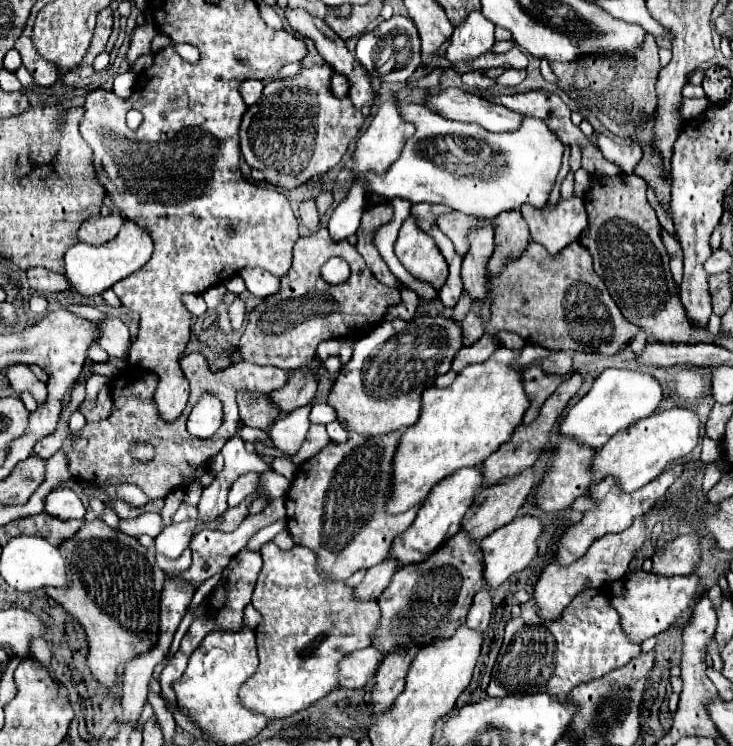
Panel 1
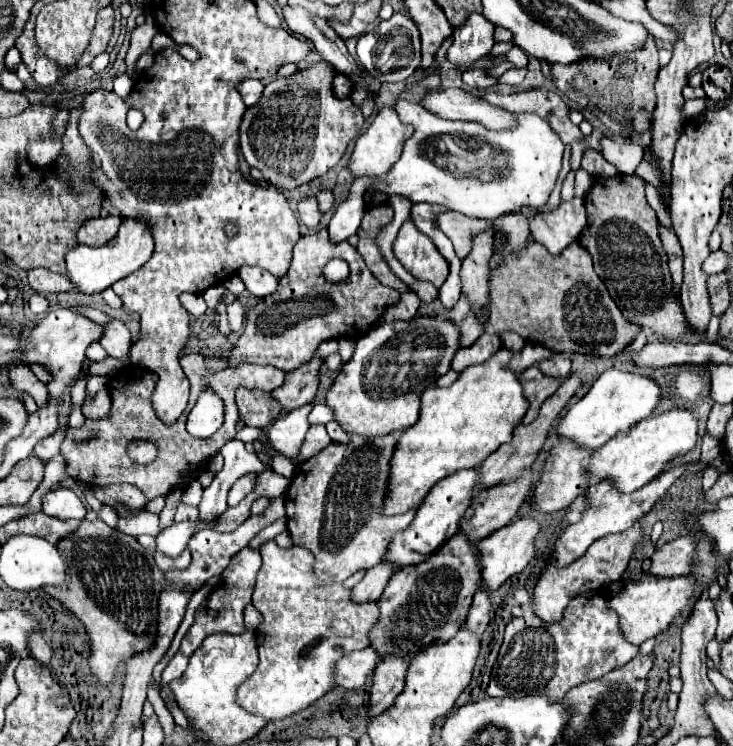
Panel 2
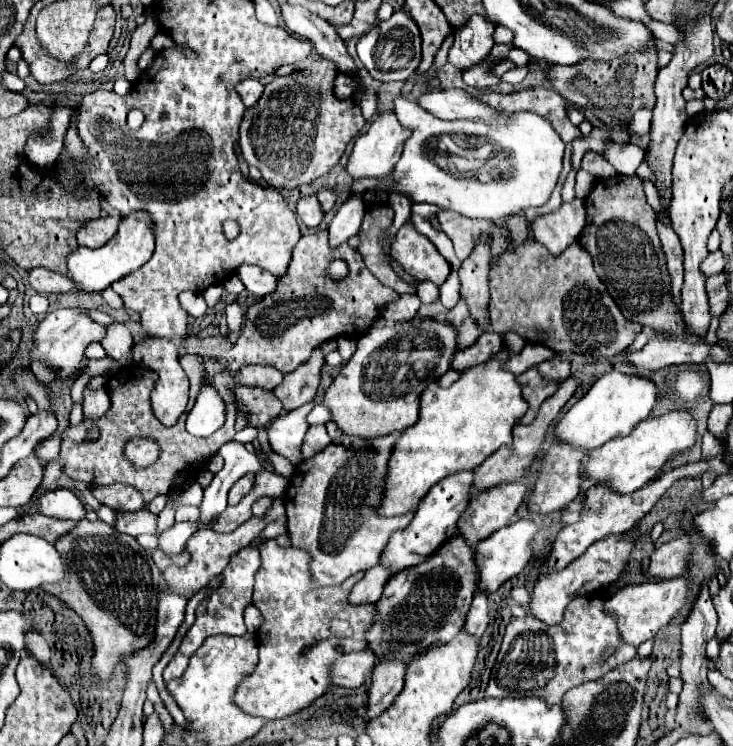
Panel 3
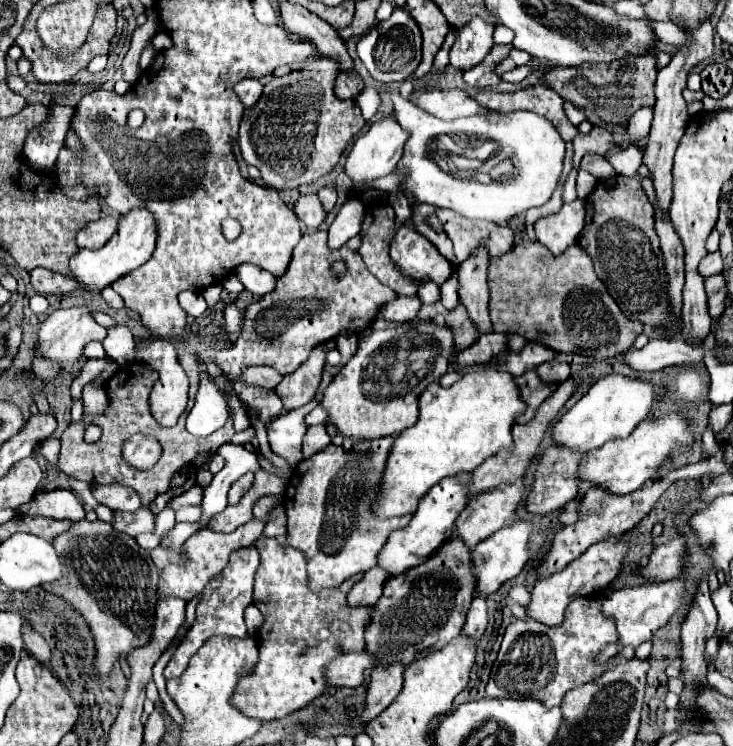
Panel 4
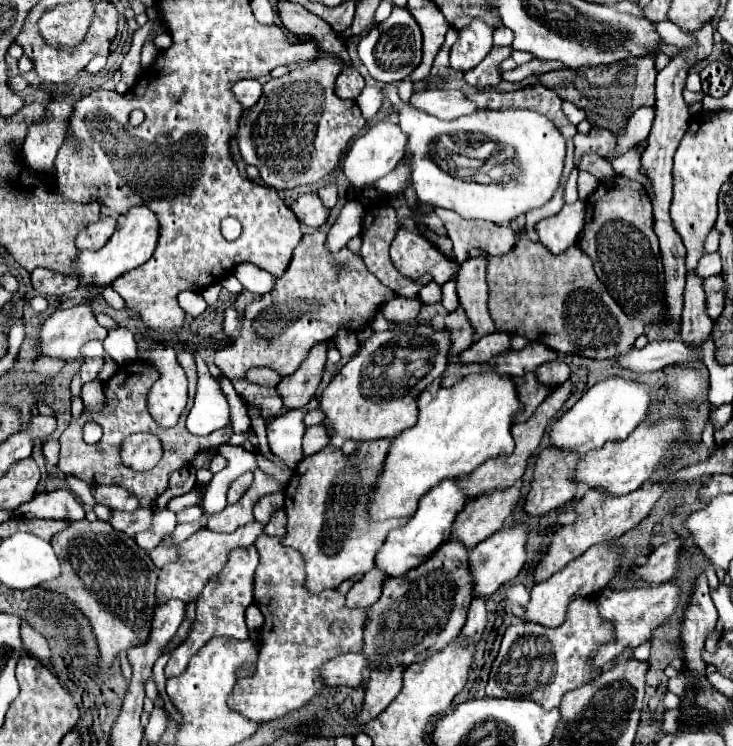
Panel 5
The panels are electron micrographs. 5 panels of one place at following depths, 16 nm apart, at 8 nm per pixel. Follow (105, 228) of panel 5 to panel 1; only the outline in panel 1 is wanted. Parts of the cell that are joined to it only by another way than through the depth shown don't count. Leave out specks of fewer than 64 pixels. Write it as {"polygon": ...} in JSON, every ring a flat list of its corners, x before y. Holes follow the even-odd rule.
{"polygon":[[98,214,98,216,88,216,82,226,80,226,80,240,86,240,90,244,104,244,118,236,120,228,126,224,126,218,122,214]]}

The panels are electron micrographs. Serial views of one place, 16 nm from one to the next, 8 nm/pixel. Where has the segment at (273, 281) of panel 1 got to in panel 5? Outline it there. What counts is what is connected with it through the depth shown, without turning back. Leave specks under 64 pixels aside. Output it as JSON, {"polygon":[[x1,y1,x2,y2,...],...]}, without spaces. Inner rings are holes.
{"polygon":[[240,264,240,266,236,266,234,268,234,276,240,280,240,284,248,292,258,294,258,296,264,296,264,294,272,292,274,282,276,282,276,278,270,272,264,272,262,268,252,266,252,264]]}

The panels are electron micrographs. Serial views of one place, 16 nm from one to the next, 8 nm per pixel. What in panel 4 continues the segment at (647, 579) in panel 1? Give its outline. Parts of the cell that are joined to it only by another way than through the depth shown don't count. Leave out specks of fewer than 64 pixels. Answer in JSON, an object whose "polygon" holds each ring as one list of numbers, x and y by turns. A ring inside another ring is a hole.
{"polygon":[[672,578,666,582,644,582,642,586,632,586,632,588,622,588,618,592,602,592,602,612,606,616,616,618,616,628,622,644,632,644,640,646,642,642,650,640,654,632,670,622,670,618,678,612,678,608,684,606,684,596,686,596,686,582,680,578]]}

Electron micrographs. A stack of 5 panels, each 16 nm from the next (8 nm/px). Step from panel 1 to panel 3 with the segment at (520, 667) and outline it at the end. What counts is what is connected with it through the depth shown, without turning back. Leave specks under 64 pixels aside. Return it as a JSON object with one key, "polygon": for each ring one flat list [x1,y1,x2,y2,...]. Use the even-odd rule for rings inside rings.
{"polygon":[[600,592,576,596,568,604,564,620,554,626,532,616,528,606,524,606,524,618,514,618,506,626,504,642,486,688,488,696,548,696,548,700,562,700,570,688,596,680,638,654,636,646,622,640,616,614,606,612],[608,648,614,648,614,652,606,654]]}

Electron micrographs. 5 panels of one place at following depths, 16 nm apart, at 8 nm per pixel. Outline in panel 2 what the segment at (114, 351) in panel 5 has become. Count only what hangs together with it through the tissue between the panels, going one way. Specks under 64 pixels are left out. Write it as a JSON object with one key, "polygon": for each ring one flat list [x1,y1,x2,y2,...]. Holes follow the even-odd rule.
{"polygon":[[110,318,102,328,104,328,104,336,100,340,100,346,108,352,108,356,128,362,132,336,130,336,130,330,126,328,126,324,120,322,118,318]]}

